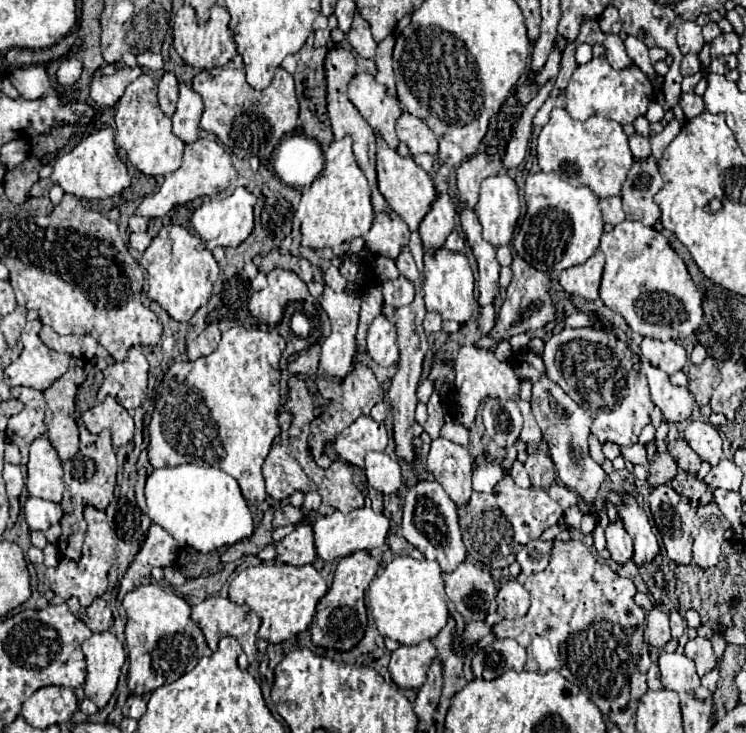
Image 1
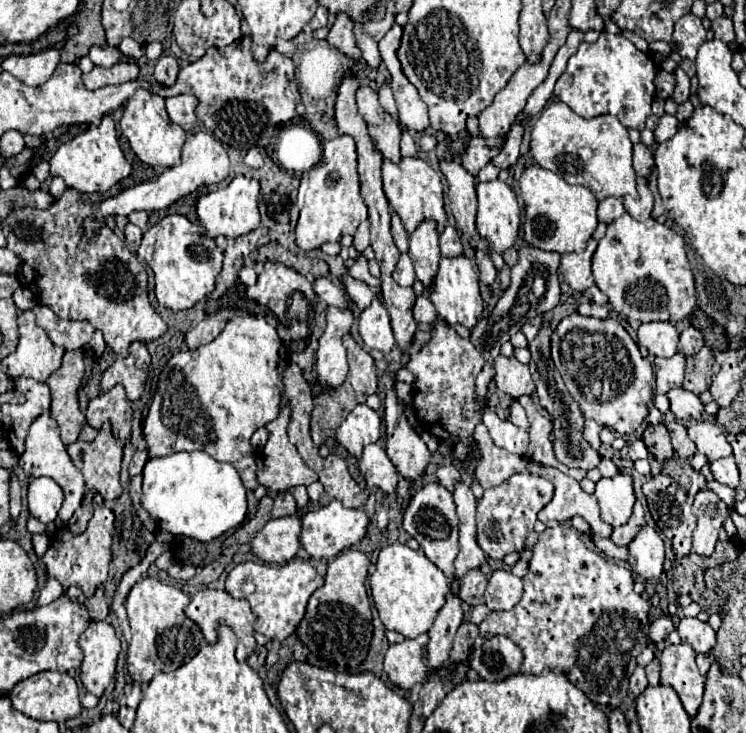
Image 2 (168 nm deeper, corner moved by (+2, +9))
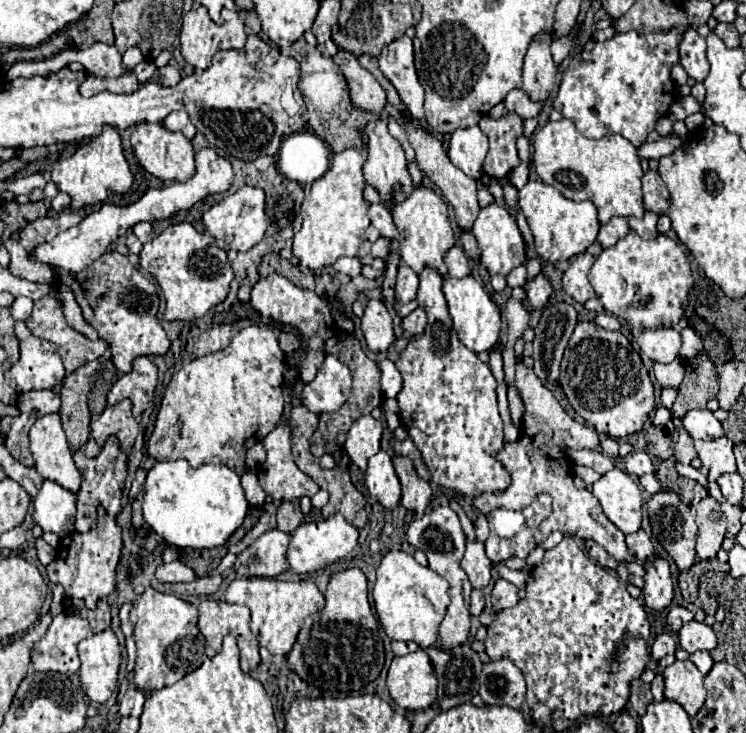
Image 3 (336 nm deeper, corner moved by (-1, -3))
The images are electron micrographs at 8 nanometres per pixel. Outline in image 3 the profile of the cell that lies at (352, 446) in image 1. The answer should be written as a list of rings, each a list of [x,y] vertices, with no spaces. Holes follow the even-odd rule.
[[[361,416],[353,422],[351,430],[347,432],[345,450],[353,464],[357,464],[361,470],[367,470],[367,460],[379,452],[383,426],[373,416]]]

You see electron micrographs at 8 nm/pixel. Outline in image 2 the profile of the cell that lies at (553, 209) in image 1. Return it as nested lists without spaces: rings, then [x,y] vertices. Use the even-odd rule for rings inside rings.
[[[530,166],[520,178],[520,196],[524,200],[524,240],[540,250],[558,254],[582,252],[598,226],[596,196],[584,186],[570,186],[566,180],[540,166]]]

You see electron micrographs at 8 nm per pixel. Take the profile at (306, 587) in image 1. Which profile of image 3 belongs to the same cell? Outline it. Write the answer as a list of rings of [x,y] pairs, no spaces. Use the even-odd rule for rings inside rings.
[[[239,578],[227,586],[225,594],[229,604],[245,604],[251,610],[251,630],[259,644],[275,656],[287,656],[295,644],[295,638],[307,616],[315,614],[325,604],[325,596],[319,592],[313,580],[285,582],[275,578]]]

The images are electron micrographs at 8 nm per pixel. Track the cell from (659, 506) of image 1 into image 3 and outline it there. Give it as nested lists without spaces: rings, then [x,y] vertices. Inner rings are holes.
[[[661,490],[649,498],[647,510],[649,510],[649,518],[651,518],[653,536],[667,550],[667,554],[675,560],[679,570],[683,570],[683,572],[689,570],[695,562],[695,538],[697,538],[697,524],[695,524],[695,516],[693,516],[691,508],[679,498],[679,494]]]

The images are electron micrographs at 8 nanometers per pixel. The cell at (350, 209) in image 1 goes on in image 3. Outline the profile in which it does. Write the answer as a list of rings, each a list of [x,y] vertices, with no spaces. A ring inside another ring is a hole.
[[[347,148],[339,154],[333,154],[329,170],[313,182],[311,194],[302,204],[307,218],[303,220],[301,230],[293,238],[293,254],[309,270],[329,266],[341,256],[357,256],[357,250],[365,240],[365,230],[371,224],[363,200],[363,164],[363,154],[359,150]]]

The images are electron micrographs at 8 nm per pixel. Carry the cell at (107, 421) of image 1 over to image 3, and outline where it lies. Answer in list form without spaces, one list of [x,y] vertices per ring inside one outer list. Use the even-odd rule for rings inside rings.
[[[121,400],[115,406],[107,406],[103,414],[91,422],[91,436],[99,446],[107,440],[107,436],[115,434],[121,442],[121,448],[127,452],[135,444],[135,438],[139,436],[139,424],[135,422],[131,414],[131,402]]]

